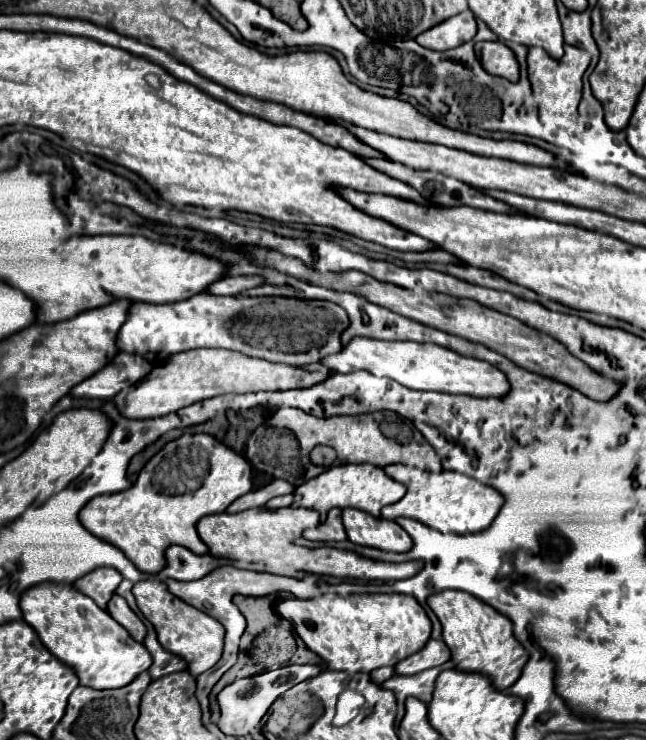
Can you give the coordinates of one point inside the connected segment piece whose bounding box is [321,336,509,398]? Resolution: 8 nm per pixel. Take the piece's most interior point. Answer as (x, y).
(418, 366)

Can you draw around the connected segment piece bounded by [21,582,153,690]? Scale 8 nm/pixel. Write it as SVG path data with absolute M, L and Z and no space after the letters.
M37 584L21 594L21 610L23 620L35 628L45 648L71 666L83 686L95 690L123 688L153 664L149 650L133 640L129 632L109 616L109 612L97 608L91 598L77 592L73 584Z

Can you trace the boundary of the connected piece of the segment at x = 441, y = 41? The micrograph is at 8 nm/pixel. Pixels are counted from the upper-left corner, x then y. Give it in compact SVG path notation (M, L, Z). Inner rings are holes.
M465 10L433 28L429 28L427 32L423 32L421 36L417 36L415 40L429 48L429 50L449 50L449 48L457 48L469 40L473 40L473 36L477 34L477 22L471 10Z

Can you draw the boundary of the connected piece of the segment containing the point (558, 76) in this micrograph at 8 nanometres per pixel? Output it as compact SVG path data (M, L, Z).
M565 44L565 56L561 60L553 60L543 48L529 48L527 64L529 64L529 82L533 86L533 96L539 108L539 120L545 128L543 138L551 144L563 144L567 138L575 134L577 128L577 106L581 102L583 92L583 74L591 62L591 54Z

